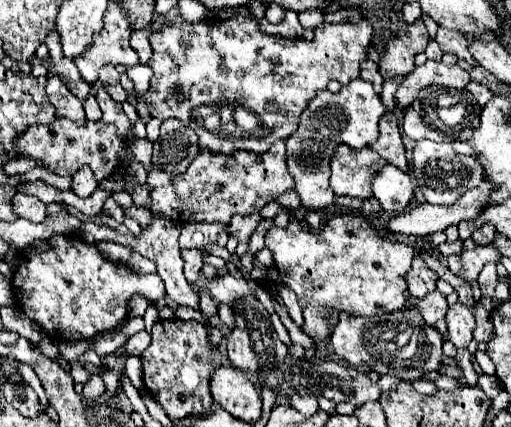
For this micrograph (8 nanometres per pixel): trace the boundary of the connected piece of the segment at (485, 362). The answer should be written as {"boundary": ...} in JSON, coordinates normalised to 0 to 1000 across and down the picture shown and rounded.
{"boundary":[[[932,822],[928,836],[932,836],[932,845],[939,850],[943,874],[951,874],[951,878],[967,878],[967,850],[963,850],[963,841],[959,841],[947,822]]]}

